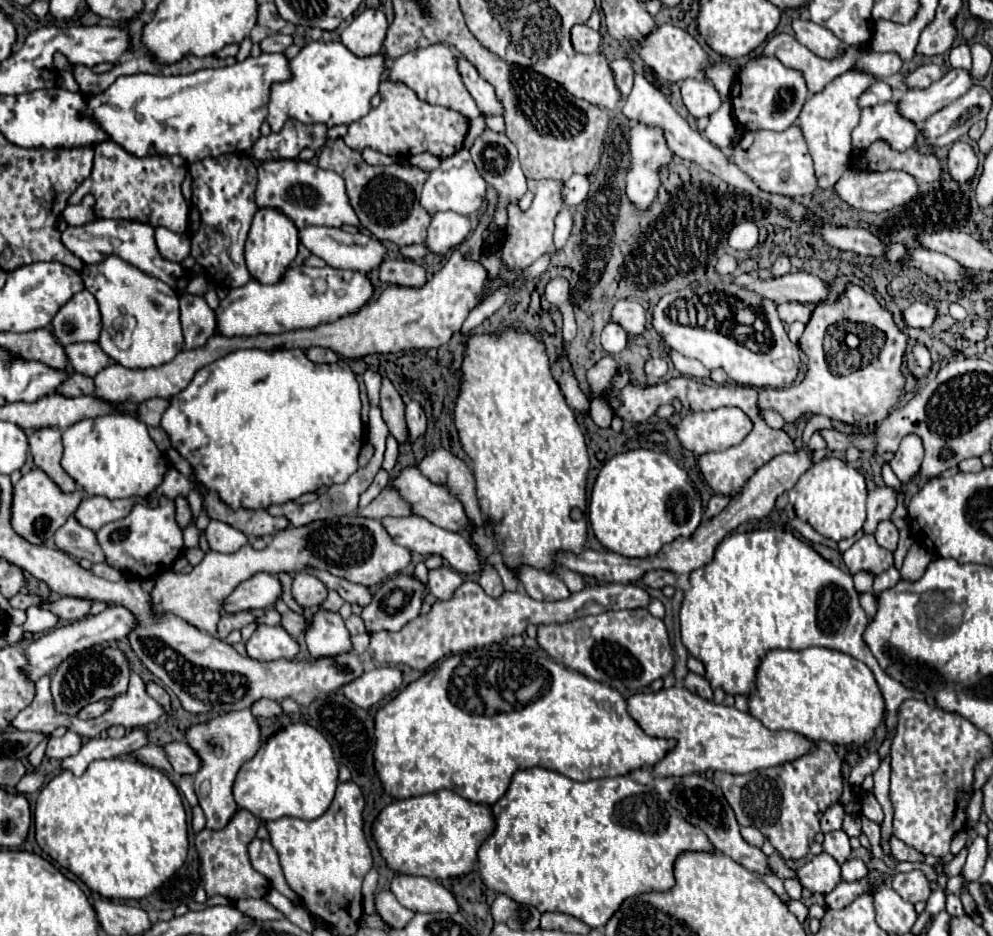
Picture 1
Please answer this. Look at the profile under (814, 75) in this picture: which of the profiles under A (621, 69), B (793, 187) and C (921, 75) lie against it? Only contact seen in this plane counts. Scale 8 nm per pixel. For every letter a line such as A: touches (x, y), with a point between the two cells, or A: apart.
A: apart
B: apart
C: apart

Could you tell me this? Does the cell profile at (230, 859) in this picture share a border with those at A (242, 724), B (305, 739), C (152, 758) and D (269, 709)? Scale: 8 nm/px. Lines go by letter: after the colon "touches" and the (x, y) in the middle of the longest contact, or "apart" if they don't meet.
A: touches (225, 826)
B: touches (249, 811)
C: apart
D: apart

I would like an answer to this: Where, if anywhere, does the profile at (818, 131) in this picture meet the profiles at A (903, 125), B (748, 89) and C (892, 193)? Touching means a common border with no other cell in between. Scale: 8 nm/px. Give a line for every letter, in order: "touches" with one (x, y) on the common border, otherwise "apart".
A: touches (851, 134)
B: touches (801, 108)
C: touches (840, 177)

